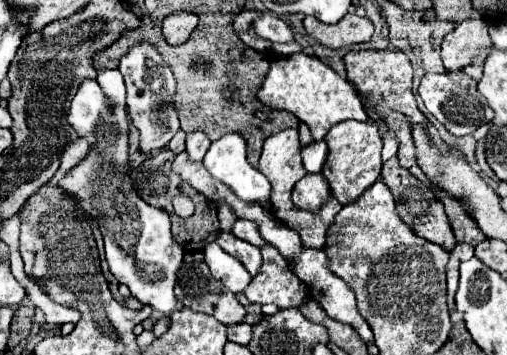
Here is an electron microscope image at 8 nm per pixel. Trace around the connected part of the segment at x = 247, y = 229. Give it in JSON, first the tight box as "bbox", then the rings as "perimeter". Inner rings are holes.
{"bbox":[231,219,265,247],"perimeter":[[[237,219],[231,233],[251,245],[257,245],[257,247],[263,247],[265,241],[263,237],[259,237],[259,231],[257,231],[257,225],[253,221],[243,221],[243,219]]]}

